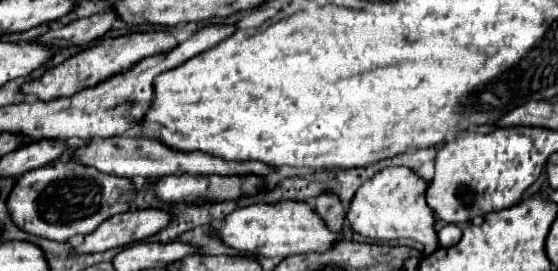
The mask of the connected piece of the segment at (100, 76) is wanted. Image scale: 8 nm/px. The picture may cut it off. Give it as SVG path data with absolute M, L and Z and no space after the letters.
M136 32L136 34L128 34L128 36L120 36L120 38L104 38L96 46L90 46L90 48L78 52L76 56L68 58L60 66L50 68L42 76L40 82L30 82L22 90L26 94L40 98L40 100L52 100L58 96L72 96L84 88L96 86L98 82L102 82L118 72L126 72L128 68L132 68L134 64L138 64L138 60L142 60L146 56L170 52L174 48L176 48L176 38L168 32Z

